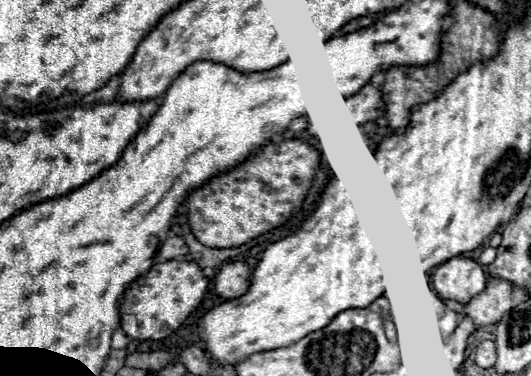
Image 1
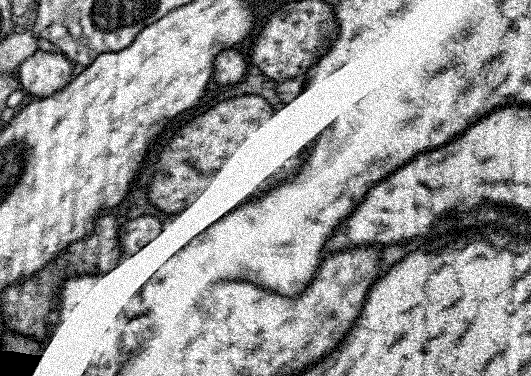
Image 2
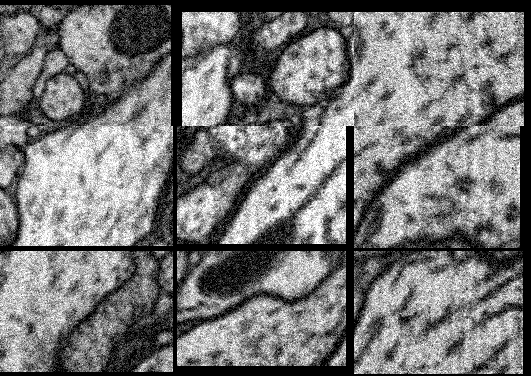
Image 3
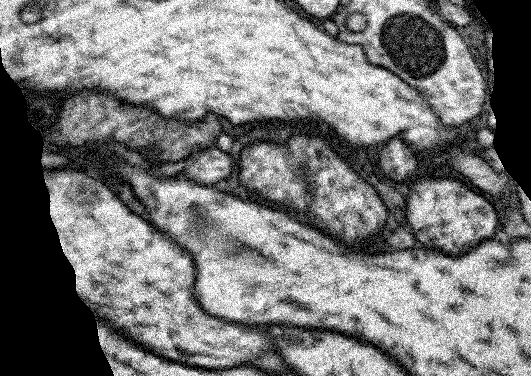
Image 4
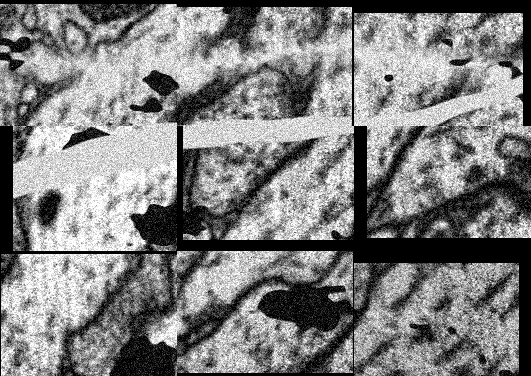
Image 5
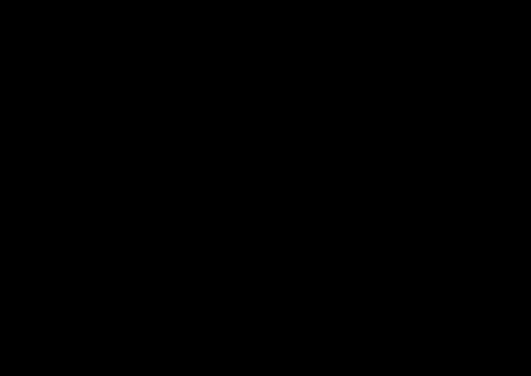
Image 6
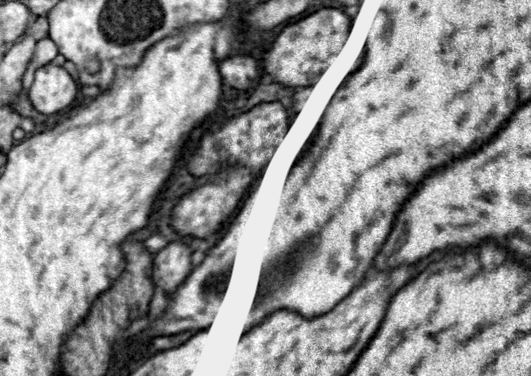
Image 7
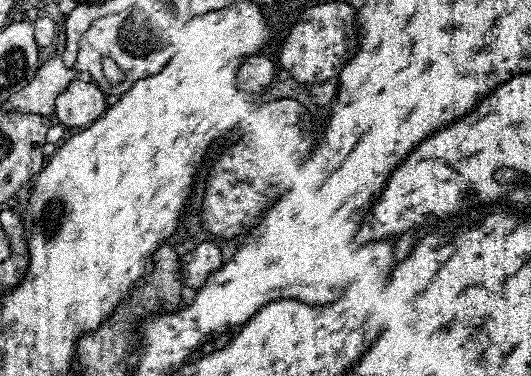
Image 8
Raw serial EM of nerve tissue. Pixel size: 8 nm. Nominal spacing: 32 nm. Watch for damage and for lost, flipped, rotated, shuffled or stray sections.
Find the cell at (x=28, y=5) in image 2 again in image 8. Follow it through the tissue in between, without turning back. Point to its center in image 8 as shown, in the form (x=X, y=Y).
(x=44, y=30)

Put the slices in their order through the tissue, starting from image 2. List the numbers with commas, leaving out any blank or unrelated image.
2, 1, 8, 5, 4, 7, 3

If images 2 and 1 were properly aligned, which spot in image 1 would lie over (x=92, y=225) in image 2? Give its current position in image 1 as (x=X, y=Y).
(x=412, y=118)

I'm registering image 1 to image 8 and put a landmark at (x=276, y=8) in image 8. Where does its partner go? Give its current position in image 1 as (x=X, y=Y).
(x=193, y=345)

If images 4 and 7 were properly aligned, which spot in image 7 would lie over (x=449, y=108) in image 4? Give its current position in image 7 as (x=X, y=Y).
(x=205, y=6)

